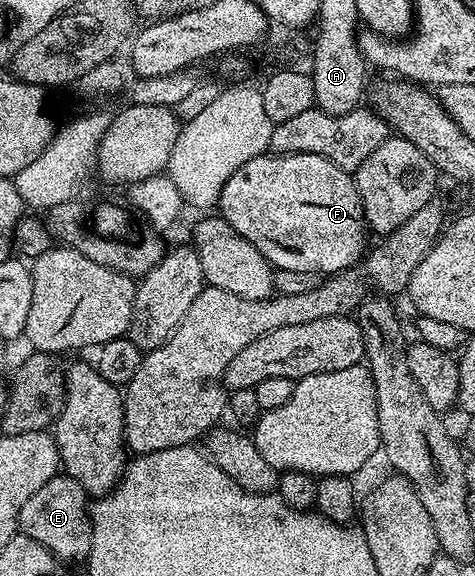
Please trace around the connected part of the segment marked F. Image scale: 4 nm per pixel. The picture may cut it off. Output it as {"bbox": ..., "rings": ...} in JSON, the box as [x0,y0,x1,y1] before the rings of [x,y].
{"bbox":[218,153,370,277],"rings":[[[265,153],[254,157],[226,181],[218,202],[219,209],[219,218],[242,233],[273,268],[281,271],[294,269],[294,273],[331,277],[355,268],[366,254],[364,238],[370,235],[370,228],[364,222],[364,202],[360,200],[356,180],[321,155]]]}

